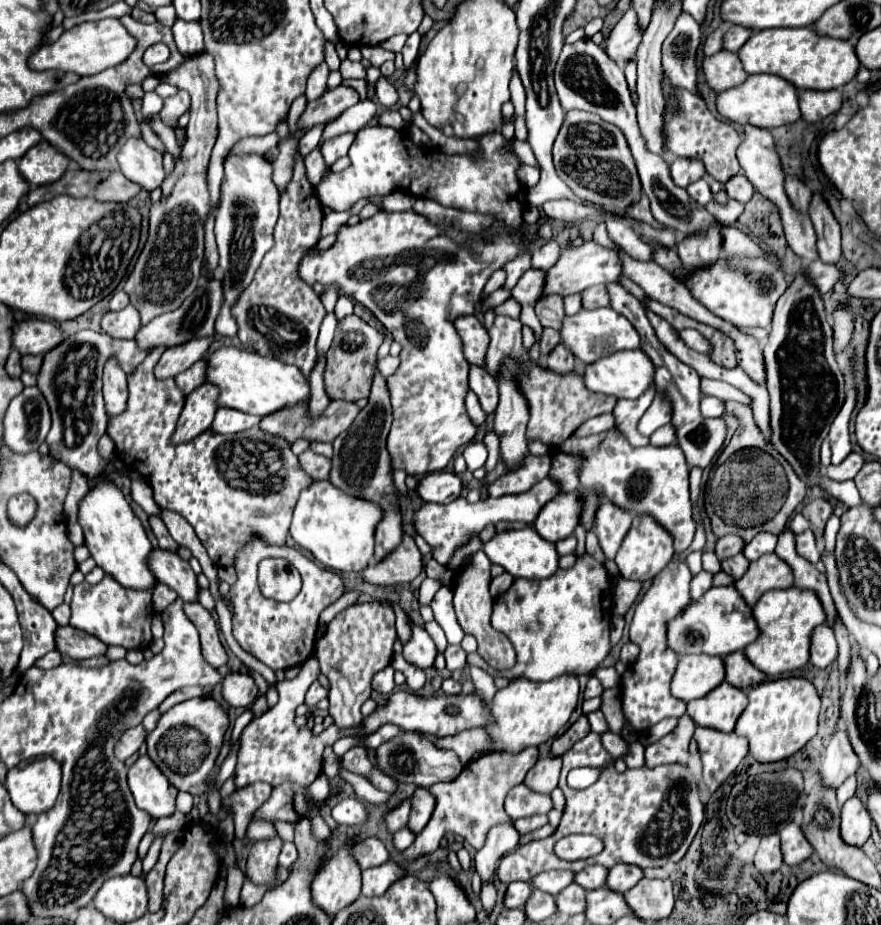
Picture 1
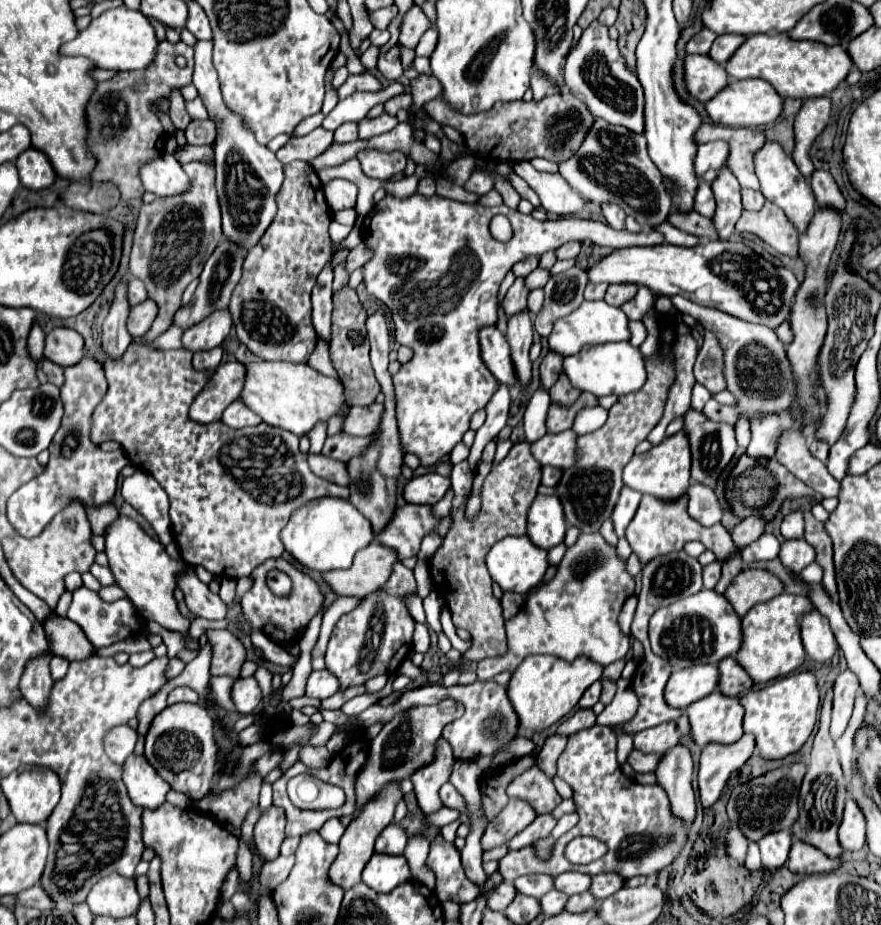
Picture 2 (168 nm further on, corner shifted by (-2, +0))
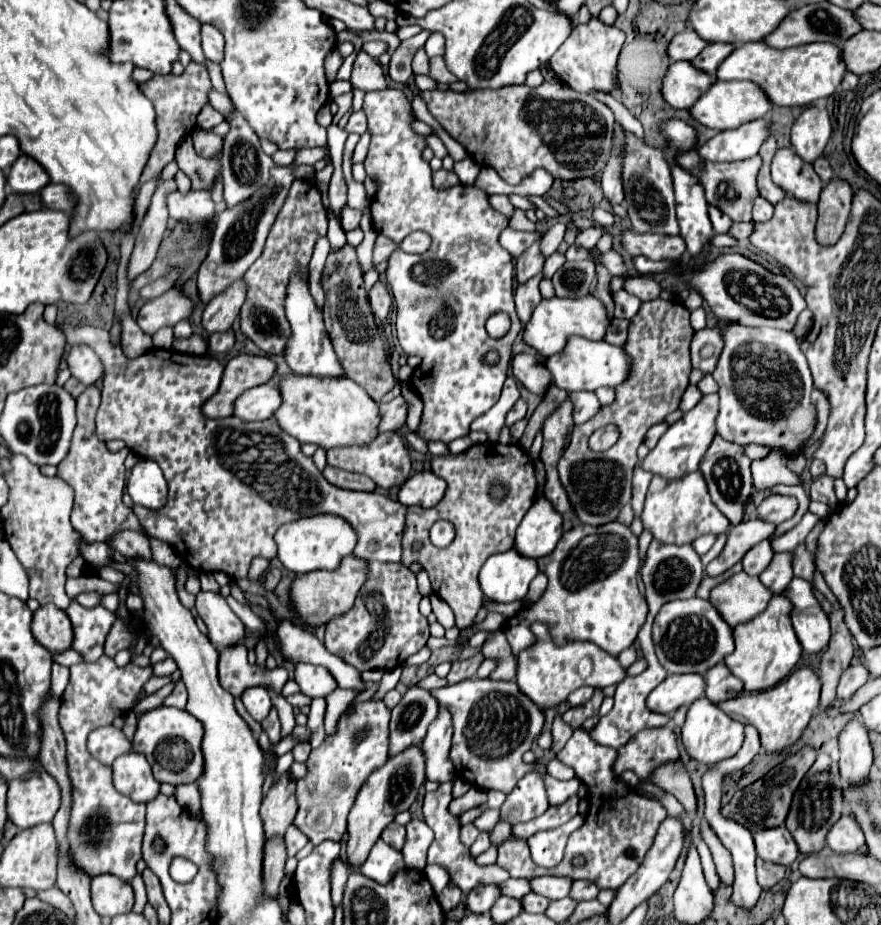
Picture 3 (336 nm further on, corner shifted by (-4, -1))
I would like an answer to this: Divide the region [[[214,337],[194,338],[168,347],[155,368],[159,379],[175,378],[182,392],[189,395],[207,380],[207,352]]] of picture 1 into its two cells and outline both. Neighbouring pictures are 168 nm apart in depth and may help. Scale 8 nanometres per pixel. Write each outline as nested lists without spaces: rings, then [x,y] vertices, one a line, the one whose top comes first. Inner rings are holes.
[[[200,337],[168,347],[157,363],[155,376],[159,379],[175,378],[188,367],[192,367],[193,363],[205,358],[212,341],[214,341],[214,337]]]
[[[202,358],[197,363],[193,363],[192,367],[188,367],[186,371],[182,371],[175,377],[175,382],[182,389],[182,392],[189,395],[194,389],[203,385],[207,380],[207,358]]]

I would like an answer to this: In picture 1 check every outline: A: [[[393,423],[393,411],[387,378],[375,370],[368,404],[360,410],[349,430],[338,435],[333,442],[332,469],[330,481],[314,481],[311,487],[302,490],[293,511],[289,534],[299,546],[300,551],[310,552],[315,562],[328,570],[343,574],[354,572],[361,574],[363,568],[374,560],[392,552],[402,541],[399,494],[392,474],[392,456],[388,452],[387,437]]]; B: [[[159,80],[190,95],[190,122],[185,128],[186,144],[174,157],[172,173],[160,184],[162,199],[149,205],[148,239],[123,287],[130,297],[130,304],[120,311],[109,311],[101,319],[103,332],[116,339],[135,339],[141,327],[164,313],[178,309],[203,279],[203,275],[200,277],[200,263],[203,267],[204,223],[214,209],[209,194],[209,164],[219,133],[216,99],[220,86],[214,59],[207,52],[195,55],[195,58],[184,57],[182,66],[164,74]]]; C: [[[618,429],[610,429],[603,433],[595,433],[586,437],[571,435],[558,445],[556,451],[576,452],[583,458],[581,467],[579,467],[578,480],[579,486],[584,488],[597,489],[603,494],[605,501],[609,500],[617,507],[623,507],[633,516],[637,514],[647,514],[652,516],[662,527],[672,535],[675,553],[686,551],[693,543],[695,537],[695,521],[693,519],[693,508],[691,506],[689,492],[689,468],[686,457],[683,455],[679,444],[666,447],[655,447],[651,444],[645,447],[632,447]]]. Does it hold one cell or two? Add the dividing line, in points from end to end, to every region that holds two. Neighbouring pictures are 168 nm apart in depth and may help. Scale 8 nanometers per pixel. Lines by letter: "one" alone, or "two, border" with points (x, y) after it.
A: two, border (329, 482), (348, 494), (372, 502), (381, 511), (381, 517), (373, 533), (375, 559)
B: two, border (130, 304), (137, 309), (142, 326)
C: one

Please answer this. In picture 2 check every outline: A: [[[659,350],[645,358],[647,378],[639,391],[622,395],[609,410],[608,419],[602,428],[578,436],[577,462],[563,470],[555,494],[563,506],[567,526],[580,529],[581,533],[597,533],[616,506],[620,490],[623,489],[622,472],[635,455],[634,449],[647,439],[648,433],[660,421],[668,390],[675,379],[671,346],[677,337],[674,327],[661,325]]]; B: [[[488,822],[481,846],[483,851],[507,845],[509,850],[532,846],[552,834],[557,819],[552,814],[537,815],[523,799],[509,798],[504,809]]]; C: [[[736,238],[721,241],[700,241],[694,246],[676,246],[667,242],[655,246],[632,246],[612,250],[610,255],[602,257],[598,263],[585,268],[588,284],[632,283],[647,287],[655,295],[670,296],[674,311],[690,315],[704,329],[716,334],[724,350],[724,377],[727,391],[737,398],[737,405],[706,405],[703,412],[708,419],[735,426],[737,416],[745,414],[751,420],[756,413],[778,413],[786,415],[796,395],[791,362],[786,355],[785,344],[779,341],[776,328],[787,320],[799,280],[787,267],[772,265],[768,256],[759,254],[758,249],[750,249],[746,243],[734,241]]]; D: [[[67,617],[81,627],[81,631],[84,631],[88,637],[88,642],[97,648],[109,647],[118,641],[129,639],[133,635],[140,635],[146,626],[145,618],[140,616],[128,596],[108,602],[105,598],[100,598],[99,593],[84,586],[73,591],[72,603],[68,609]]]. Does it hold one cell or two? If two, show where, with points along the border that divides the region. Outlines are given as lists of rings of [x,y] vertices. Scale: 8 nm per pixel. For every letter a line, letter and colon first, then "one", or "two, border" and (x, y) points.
A: one
B: two, border (537, 815), (532, 822), (514, 835), (507, 845)
C: two, border (670, 296), (680, 294), (703, 306), (722, 310), (774, 330)
D: one

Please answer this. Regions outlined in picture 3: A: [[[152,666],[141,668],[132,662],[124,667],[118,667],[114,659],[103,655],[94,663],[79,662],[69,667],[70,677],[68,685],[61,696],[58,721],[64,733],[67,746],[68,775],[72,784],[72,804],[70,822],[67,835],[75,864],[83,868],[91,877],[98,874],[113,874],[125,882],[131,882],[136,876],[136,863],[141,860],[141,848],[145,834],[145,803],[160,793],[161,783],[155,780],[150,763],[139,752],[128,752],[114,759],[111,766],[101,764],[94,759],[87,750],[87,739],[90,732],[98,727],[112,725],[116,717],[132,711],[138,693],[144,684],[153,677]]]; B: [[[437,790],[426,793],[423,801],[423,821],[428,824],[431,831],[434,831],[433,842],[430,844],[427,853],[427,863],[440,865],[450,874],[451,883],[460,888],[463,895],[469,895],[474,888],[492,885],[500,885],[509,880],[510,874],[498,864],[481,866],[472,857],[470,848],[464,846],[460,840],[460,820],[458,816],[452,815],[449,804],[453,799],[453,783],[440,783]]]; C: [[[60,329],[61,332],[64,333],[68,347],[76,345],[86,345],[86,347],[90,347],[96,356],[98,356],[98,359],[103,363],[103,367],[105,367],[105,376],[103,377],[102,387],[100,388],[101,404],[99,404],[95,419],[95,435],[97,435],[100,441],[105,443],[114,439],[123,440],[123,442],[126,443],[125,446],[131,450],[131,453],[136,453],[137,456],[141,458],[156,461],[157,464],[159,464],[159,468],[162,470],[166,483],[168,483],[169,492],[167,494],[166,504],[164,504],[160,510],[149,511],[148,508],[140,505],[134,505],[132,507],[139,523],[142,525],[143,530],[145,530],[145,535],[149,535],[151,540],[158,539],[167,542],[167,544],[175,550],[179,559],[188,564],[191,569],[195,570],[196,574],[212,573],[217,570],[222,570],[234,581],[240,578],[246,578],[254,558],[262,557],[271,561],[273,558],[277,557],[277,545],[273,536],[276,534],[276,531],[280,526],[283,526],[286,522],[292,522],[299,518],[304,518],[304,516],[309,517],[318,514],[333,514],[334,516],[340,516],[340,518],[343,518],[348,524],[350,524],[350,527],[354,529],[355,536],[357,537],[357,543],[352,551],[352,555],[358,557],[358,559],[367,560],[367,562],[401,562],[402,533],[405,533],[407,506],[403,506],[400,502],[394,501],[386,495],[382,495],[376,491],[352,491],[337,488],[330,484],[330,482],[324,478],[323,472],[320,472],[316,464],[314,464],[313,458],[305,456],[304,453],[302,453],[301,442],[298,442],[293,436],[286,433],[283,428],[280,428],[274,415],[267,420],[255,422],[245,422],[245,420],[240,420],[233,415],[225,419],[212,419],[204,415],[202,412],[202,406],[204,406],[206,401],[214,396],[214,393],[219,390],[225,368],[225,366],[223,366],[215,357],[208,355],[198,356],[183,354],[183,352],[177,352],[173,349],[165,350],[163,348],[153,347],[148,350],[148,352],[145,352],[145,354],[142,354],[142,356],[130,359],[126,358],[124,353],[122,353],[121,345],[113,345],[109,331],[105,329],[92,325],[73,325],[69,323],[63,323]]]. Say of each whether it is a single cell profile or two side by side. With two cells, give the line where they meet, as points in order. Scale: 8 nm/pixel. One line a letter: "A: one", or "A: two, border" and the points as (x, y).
A: two, border (111, 766), (113, 786), (132, 800), (144, 803)
B: one
C: one

